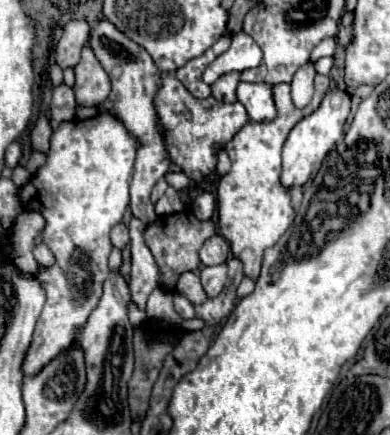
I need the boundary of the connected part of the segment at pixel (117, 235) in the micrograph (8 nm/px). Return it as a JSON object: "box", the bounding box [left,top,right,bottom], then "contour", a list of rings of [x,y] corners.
{"box":[110,224,130,250],"contour":[[[116,224],[112,228],[112,234],[110,234],[110,240],[112,240],[112,246],[116,246],[118,250],[124,250],[130,242],[130,236],[128,236],[128,228],[124,224]]]}

